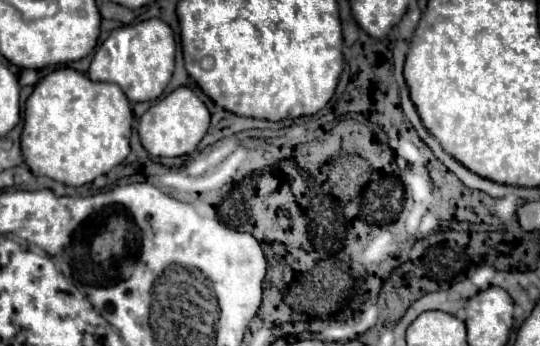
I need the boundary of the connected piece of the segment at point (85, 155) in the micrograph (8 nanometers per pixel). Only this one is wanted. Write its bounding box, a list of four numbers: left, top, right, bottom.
[22,68,133,186]

